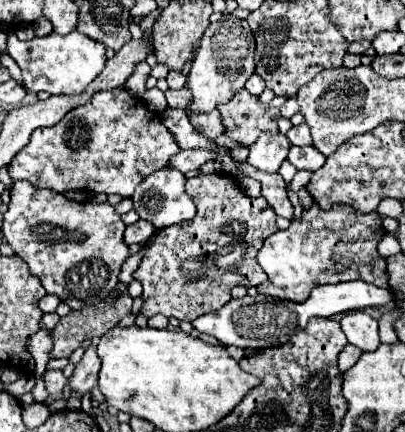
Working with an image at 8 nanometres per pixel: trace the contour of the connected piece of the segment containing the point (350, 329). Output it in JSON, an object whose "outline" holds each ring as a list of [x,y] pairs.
{"outline":[[[362,310],[342,316],[340,324],[348,342],[358,346],[362,352],[374,352],[380,346],[378,322],[372,316],[364,314]]]}

